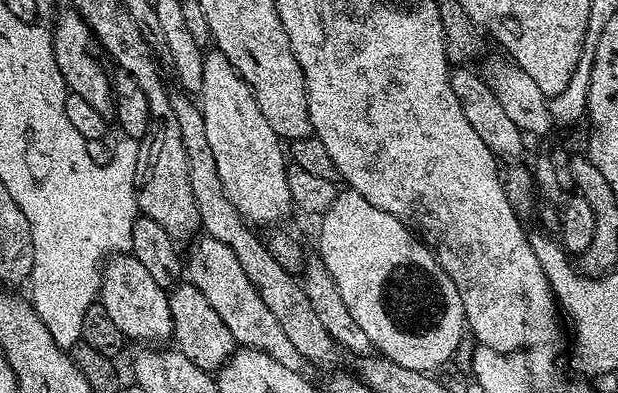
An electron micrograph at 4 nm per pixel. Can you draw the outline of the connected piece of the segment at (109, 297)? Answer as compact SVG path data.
M119 253L105 264L102 272L100 305L112 317L112 322L120 328L127 340L143 339L146 345L162 345L173 336L170 297L167 288L156 285L144 265L129 253Z

